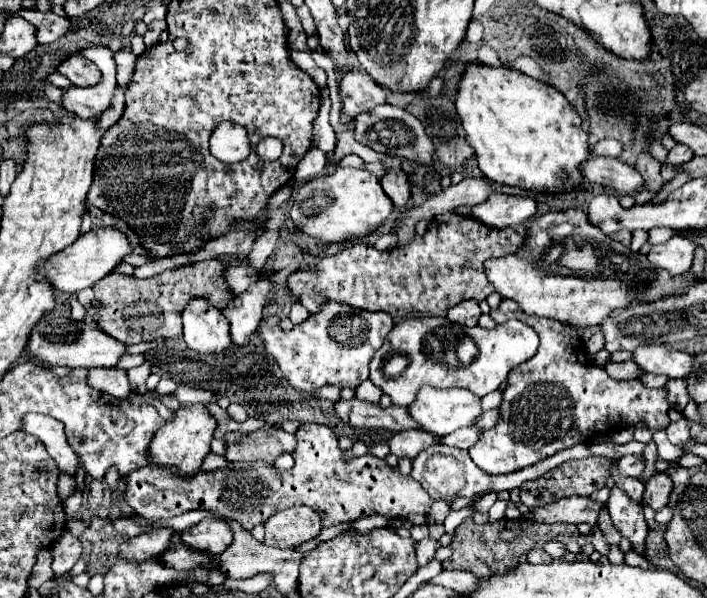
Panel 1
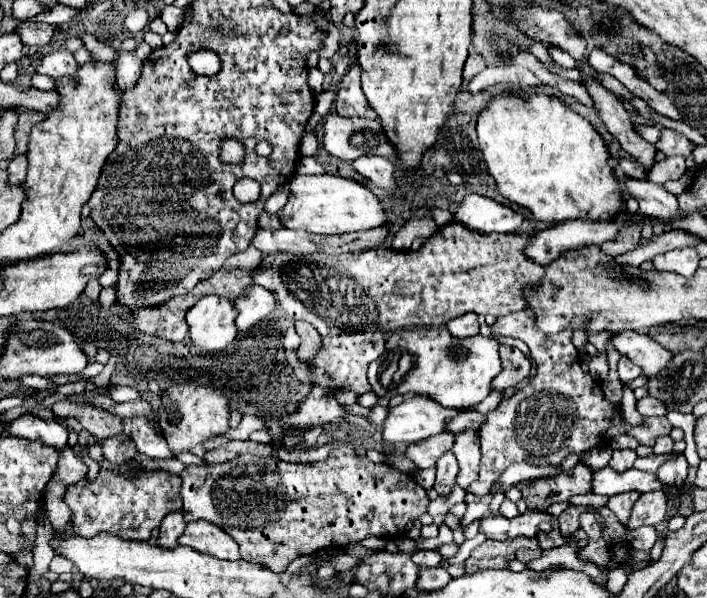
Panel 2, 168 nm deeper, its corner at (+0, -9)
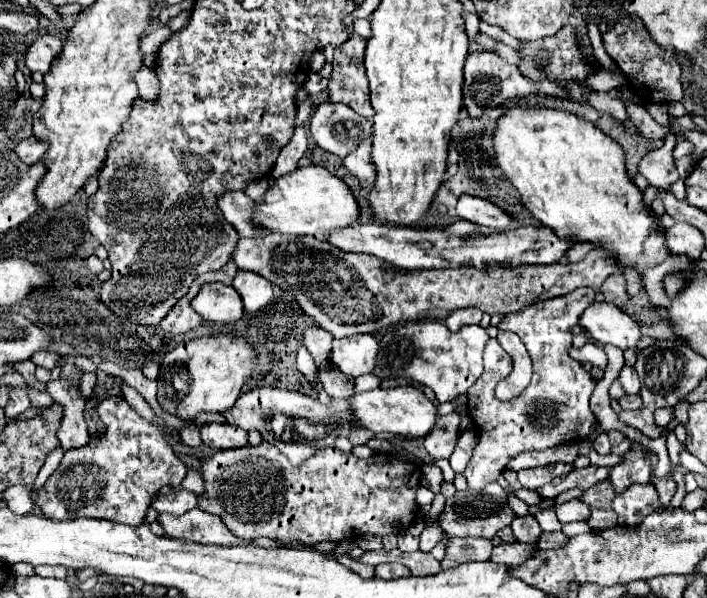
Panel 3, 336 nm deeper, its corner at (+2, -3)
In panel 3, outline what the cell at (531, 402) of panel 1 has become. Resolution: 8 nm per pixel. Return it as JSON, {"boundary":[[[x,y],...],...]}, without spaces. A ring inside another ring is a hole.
{"boundary":[[[572,290],[572,294],[534,302],[520,312],[506,314],[498,324],[500,330],[520,336],[532,358],[534,374],[530,386],[520,396],[508,402],[500,402],[494,396],[494,388],[500,382],[500,364],[484,364],[480,380],[468,390],[468,416],[480,432],[478,446],[474,448],[474,454],[464,470],[472,490],[482,490],[486,484],[496,482],[506,464],[524,450],[546,450],[570,440],[588,438],[590,428],[596,422],[588,406],[596,378],[588,374],[580,362],[568,356],[568,348],[572,346],[570,328],[592,302],[592,290]]]}

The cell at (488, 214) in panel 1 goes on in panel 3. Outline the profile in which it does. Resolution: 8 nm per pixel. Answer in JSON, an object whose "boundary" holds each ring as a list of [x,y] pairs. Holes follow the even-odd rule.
{"boundary":[[[460,196],[458,204],[456,204],[456,212],[462,220],[468,220],[472,224],[478,226],[486,226],[486,228],[496,228],[496,230],[506,230],[512,224],[512,218],[502,212],[498,206],[494,206],[488,200],[480,200],[474,196]]]}

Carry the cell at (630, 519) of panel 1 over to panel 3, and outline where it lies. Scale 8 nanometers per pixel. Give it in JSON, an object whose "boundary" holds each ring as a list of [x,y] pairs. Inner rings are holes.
{"boundary":[[[638,448],[628,450],[622,456],[622,462],[610,470],[610,480],[616,488],[616,494],[620,494],[620,490],[626,490],[626,486],[630,486],[632,482],[648,482],[650,476],[652,476],[650,460],[646,452]]]}

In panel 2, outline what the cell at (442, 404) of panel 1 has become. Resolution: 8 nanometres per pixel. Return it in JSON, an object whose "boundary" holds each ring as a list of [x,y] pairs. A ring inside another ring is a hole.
{"boundary":[[[426,396],[406,398],[400,406],[390,408],[384,422],[384,440],[398,444],[414,444],[446,430],[446,422],[456,418],[460,410],[444,408]]]}

